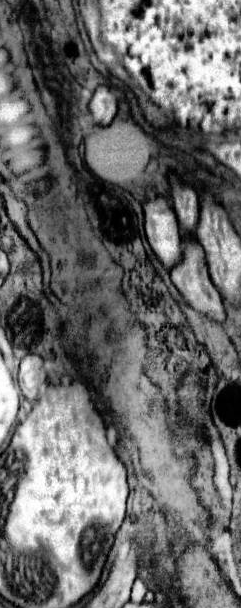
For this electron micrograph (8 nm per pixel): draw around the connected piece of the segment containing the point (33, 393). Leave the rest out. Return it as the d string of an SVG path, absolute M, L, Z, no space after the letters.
M26 355L20 363L20 373L18 373L18 383L28 401L36 401L40 387L46 383L46 371L42 367L42 357L40 355Z

